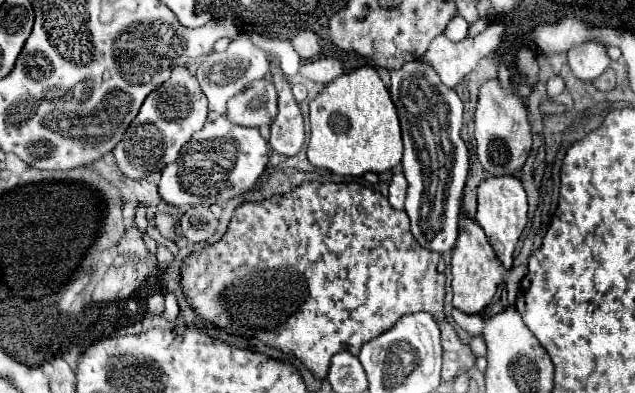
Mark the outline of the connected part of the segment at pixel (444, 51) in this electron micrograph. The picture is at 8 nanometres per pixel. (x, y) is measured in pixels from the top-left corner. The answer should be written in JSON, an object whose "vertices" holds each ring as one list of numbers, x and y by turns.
{"vertices":[[491,23,483,35,477,35,475,39,465,39,461,43,451,43,441,33,437,39,431,41,429,51,423,55,425,61,429,61,441,81,447,87,455,87,485,53,491,53,499,47,505,33,503,23]]}

